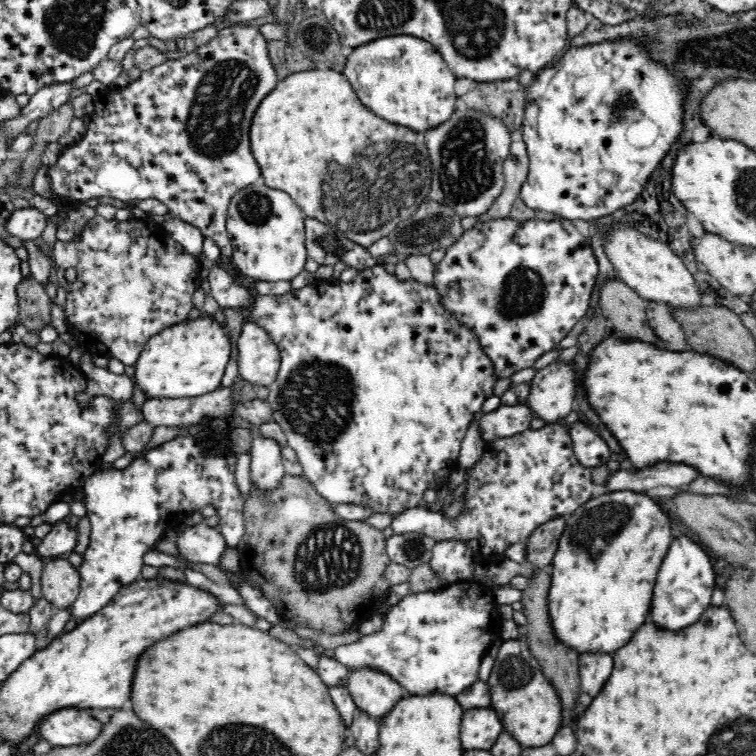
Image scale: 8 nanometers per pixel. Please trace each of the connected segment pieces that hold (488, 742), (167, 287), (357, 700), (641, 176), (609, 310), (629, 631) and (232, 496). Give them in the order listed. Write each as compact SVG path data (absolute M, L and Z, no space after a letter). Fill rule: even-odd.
M490 708L463 711L460 740L465 751L490 751L503 727L498 715Z
M96 215L82 229L80 238L74 242L60 242L54 246L56 280L67 292L65 314L68 327L78 338L78 346L86 353L117 358L128 368L135 364L138 356L151 336L170 326L183 323L194 308L194 292L204 287L201 282L201 262L198 256L186 250L172 239L160 225L152 220L131 219L119 222ZM74 267L77 279L70 283L64 277L65 269Z
M350 672L347 688L359 712L382 726L384 718L406 698L405 689L380 672Z
M604 41L591 47L571 47L565 55L553 66L542 69L537 79L531 86L529 92L529 107L526 109L526 120L523 126L522 135L526 145L527 157L529 160L529 172L526 181L521 185L518 198L527 207L534 210L554 213L558 217L568 220L581 220L582 222L592 221L610 215L625 205L630 205L636 196L643 190L645 181L649 178L650 172L658 166L662 156L672 146L674 138L680 132L680 94L684 85L668 73L662 65L654 65L646 61L646 55L638 51L630 41Z
M615 276L604 280L598 298L601 314L614 322L616 330L629 338L663 346L648 323L648 301L622 279Z
M599 490L565 519L564 530L548 569L548 616L554 638L560 645L579 656L600 655L600 652L614 654L632 640L634 632L646 622L646 612L650 612L657 572L672 542L670 522L653 498L648 498L644 492L624 490Z
M212 416L208 419L202 420L197 424L178 424L178 426L172 426L172 429L176 429L176 434L172 434L172 440L166 440L162 444L154 446L151 450L147 452L146 455L135 458L129 466L124 469L106 468L100 469L92 472L92 474L85 480L85 487L83 491L85 492L85 506L87 507L87 516L91 521L91 532L90 532L90 542L88 547L84 552L83 563L79 566L79 571L81 574L81 589L79 595L76 597L75 602L72 604L73 612L72 617L78 620L83 620L86 616L98 612L98 609L106 606L110 602L110 598L116 594L124 585L128 583L137 581L141 576L141 570L144 564L144 554L149 550L155 548L157 541L162 538L164 532L170 529L179 528L182 526L183 522L188 518L189 514L194 514L195 512L201 512L206 506L212 506L216 510L216 515L219 518L218 529L225 538L228 547L235 548L237 544L242 540L245 533L245 516L243 513L246 498L244 494L240 492L240 486L236 482L236 465L238 464L238 453L233 449L233 440L231 437L231 432L236 428L234 422L231 419L224 418L224 426L217 426L216 421L220 421L222 418L218 416Z

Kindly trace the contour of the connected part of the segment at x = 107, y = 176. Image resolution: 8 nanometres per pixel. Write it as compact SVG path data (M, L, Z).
M225 24L219 28L218 34L208 43L199 46L193 53L188 53L181 59L172 59L160 66L154 66L150 70L142 71L141 75L135 81L124 88L118 90L110 88L96 97L94 112L89 115L90 120L86 123L86 134L78 140L76 146L66 146L59 154L54 165L49 166L49 175L52 179L51 188L53 192L52 200L81 200L92 199L96 197L113 197L118 200L146 199L156 198L166 204L170 216L176 216L184 223L190 224L200 229L203 236L210 236L216 241L216 245L221 249L221 255L224 259L230 259L233 249L227 231L229 207L238 192L244 188L256 184L261 178L259 164L254 158L249 141L249 126L252 120L252 114L256 110L258 103L274 86L278 78L274 72L274 67L268 59L266 53L266 40L260 34L256 27L241 27L238 24Z

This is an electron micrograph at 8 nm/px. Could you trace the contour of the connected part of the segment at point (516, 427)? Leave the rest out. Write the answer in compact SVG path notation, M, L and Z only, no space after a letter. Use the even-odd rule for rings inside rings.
M501 404L496 410L484 413L476 421L476 429L480 439L487 443L524 432L532 418L532 411L526 405Z

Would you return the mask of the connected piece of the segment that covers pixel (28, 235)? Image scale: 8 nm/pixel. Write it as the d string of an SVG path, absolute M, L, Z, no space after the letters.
M29 207L13 212L3 225L21 241L34 240L46 235L46 230L50 226L50 217L38 208Z

